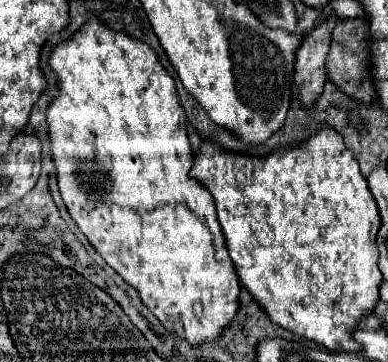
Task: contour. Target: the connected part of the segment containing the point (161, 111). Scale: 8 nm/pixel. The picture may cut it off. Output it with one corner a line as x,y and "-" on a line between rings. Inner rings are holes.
90,16
82,28
78,28
72,38
60,42
54,46
50,52
48,60
52,72
58,76
58,94
46,108
46,120
48,120
48,138
50,138
50,148
52,148
52,162
58,170
58,188
62,194
62,200
72,216
72,220
78,224
78,228
84,232
88,242
98,250
98,254
106,260
108,266
112,266
130,286
134,286
140,292
142,302
152,310
152,314
172,332
176,332
180,338
186,338
190,344
200,344
204,340
216,340
220,332
232,322
236,310
238,310
238,292
240,292
240,282
234,270
234,264
228,256
226,244
224,244
224,234
222,228
216,220
216,208
214,208
214,198
206,188
190,178
190,168
192,168
192,148
188,142
186,134
186,116
184,110
178,104
176,96
176,84
174,78
162,68
158,54
142,40
136,40
128,36
126,32
116,32
108,24
104,24
100,18

